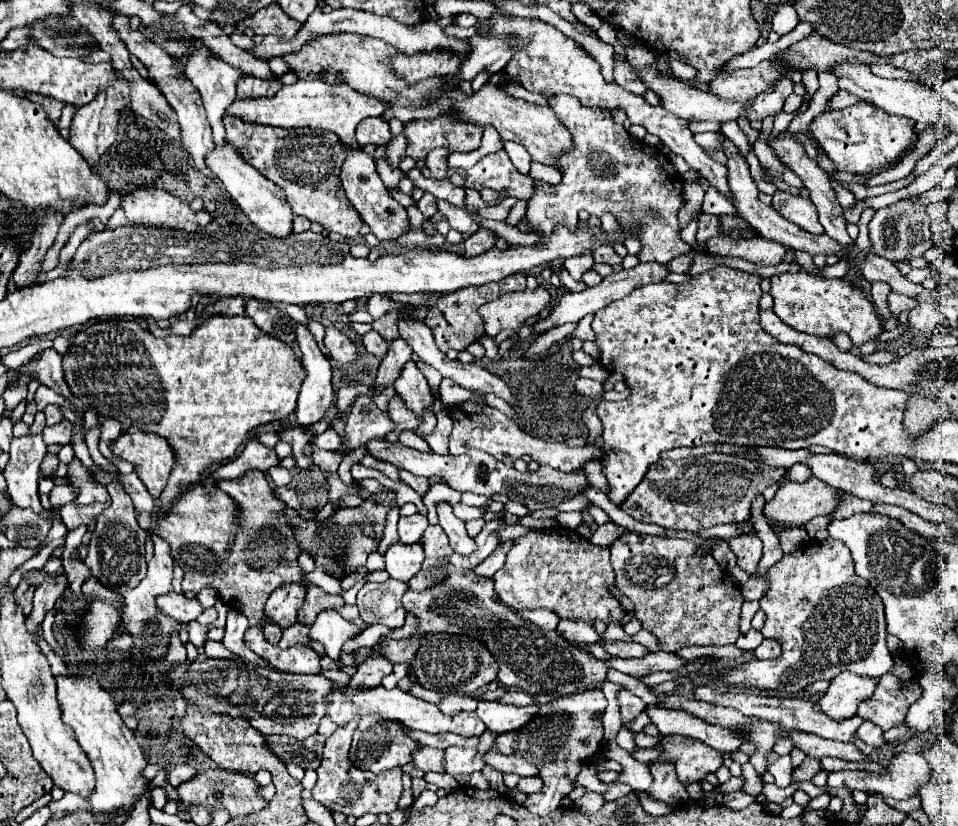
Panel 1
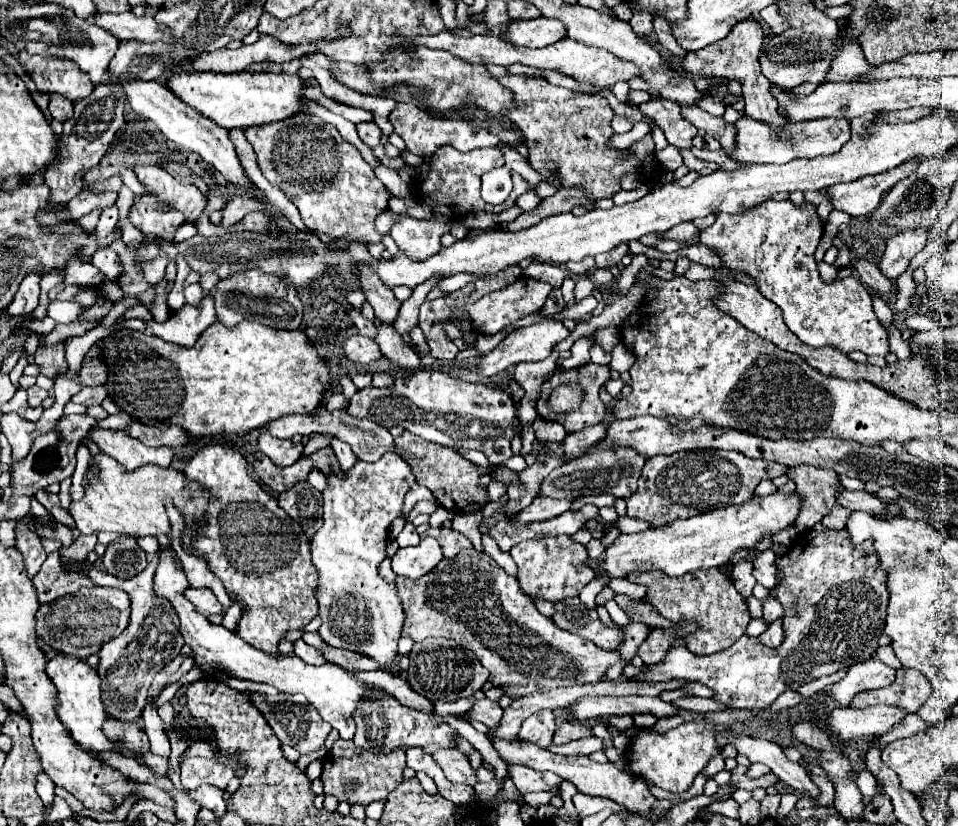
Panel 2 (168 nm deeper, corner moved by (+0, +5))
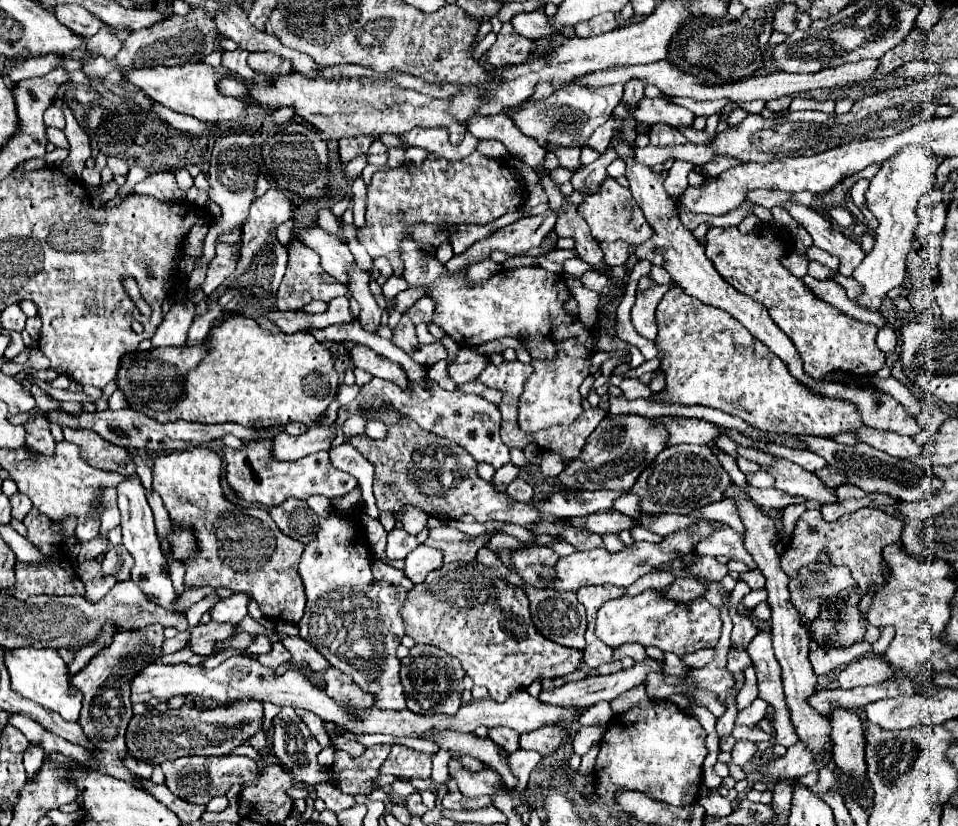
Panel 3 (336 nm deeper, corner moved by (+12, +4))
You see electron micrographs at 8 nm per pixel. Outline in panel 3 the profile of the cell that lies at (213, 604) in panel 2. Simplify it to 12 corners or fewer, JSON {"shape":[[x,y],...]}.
{"shape":[[250,595],[222,599],[210,615],[214,621],[240,623],[248,615]]}

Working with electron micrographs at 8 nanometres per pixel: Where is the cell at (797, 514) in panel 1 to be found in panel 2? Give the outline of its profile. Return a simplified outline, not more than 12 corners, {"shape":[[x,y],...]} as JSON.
{"shape":[[774,492],[620,538],[592,570],[682,576],[724,566],[792,526]]}

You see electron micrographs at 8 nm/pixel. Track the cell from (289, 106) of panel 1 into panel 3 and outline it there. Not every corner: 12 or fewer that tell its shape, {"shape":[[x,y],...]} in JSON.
{"shape":[[206,63],[122,67],[136,89],[206,123],[244,117],[218,91],[234,77]]}

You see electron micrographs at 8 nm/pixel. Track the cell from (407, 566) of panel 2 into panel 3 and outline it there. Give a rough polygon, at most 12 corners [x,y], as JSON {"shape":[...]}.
{"shape":[[418,545],[404,563],[406,577],[418,585],[442,567],[442,551]]}

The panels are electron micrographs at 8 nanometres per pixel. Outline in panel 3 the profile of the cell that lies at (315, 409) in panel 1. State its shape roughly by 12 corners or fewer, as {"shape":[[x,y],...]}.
{"shape":[[350,517],[320,521],[298,571],[300,637],[404,711],[406,589],[372,577]]}

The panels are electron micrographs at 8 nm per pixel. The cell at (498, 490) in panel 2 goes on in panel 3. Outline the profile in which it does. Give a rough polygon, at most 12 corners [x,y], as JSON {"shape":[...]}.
{"shape":[[512,463],[500,467],[494,485],[510,483],[518,477],[518,467]]}

